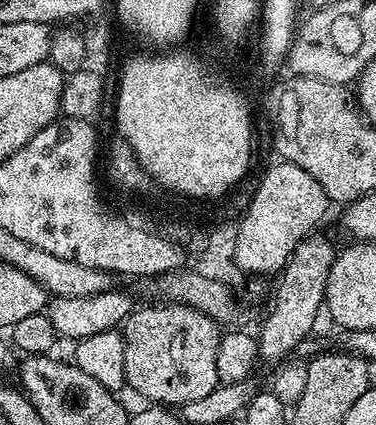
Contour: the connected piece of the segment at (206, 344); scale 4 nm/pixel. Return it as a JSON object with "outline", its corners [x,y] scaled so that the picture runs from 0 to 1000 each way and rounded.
{"outline":[[[457,713],[426,715],[396,718],[388,727],[356,725],[327,758],[332,906],[354,913],[370,932],[388,934],[383,939],[388,946],[479,958],[540,929],[561,929],[561,920],[582,901],[572,835],[582,835],[590,776],[580,758],[561,753],[548,736],[532,736],[524,727]]]}

